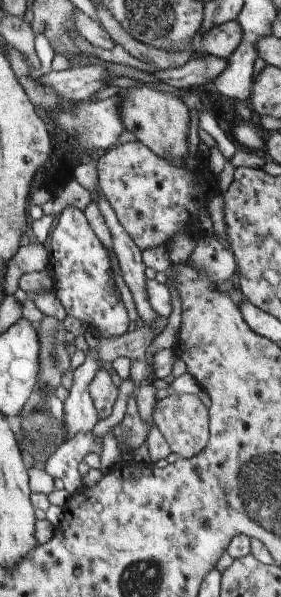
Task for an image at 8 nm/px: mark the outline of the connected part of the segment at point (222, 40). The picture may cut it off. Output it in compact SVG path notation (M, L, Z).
M232 20L223 23L220 27L212 27L206 35L195 33L191 50L194 53L204 51L218 59L228 59L242 43L242 38L242 25L237 20Z

